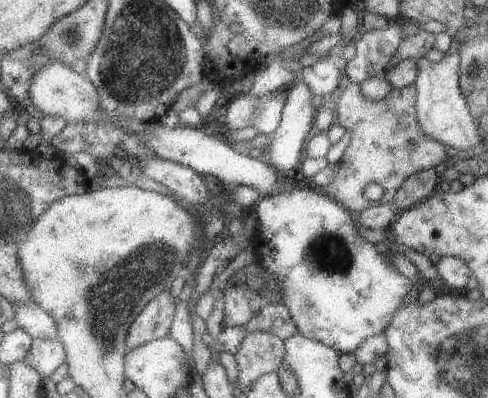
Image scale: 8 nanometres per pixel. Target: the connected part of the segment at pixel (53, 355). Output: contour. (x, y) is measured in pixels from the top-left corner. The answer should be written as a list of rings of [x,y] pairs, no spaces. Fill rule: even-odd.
[[[34,339],[30,351],[22,358],[22,361],[48,377],[66,362],[66,348],[59,340]]]

